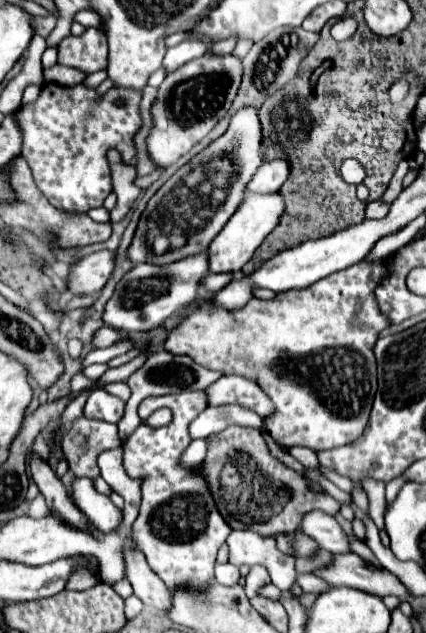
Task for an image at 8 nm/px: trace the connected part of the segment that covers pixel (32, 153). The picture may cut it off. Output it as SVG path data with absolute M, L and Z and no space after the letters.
M45 84L41 88L41 96L35 104L27 108L19 108L17 120L23 130L23 152L21 156L27 160L33 176L37 178L39 190L47 194L47 200L67 214L87 214L91 208L103 206L103 200L113 190L109 164L105 152L109 148L117 148L125 162L135 166L135 146L133 136L141 126L139 118L139 100L141 92L125 90L125 88L111 88L101 100L97 98L95 90L85 88L83 84L69 88L61 84Z

